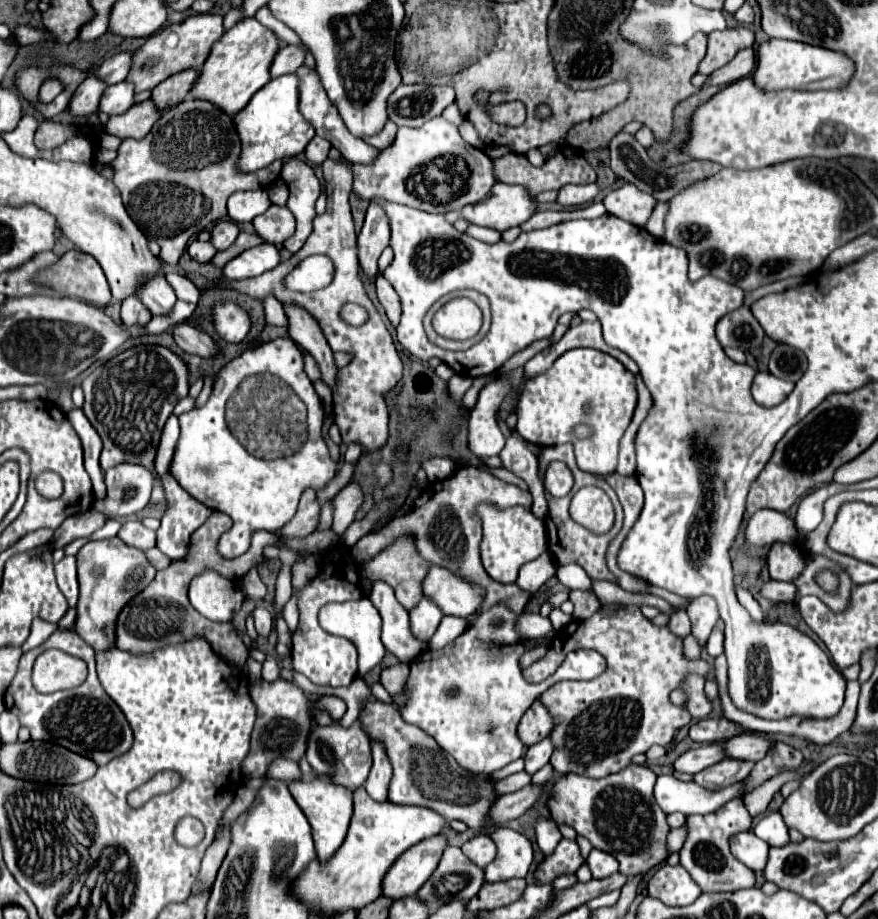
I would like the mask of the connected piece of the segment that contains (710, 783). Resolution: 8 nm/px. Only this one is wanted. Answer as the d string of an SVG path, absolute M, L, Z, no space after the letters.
M724 758L722 762L708 766L708 768L700 770L698 774L694 774L692 780L706 790L720 790L720 788L732 786L732 784L744 780L750 774L752 766L754 766L754 762Z

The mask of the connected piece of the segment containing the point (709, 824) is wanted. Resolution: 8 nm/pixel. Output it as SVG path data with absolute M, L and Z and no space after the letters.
M732 798L712 814L702 814L700 824L698 824L698 816L686 818L688 834L680 850L680 864L690 872L692 880L702 888L702 892L732 892L732 890L754 886L756 882L754 872L746 868L742 862L738 862L728 848L728 840L738 832L750 830L750 824L752 824L752 818L742 798Z

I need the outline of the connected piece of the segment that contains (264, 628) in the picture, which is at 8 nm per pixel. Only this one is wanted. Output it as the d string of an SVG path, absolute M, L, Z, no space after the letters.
M258 606L258 608L252 612L252 616L254 616L254 625L258 635L268 637L272 631L273 615L270 614L266 608Z

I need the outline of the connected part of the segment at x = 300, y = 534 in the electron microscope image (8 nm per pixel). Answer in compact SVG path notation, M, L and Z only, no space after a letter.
M306 488L302 492L298 512L294 514L294 518L286 526L282 526L278 530L278 534L282 538L286 538L286 540L290 540L290 538L306 538L308 534L312 534L316 530L318 512L320 512L320 506L316 502L316 492L312 488Z

